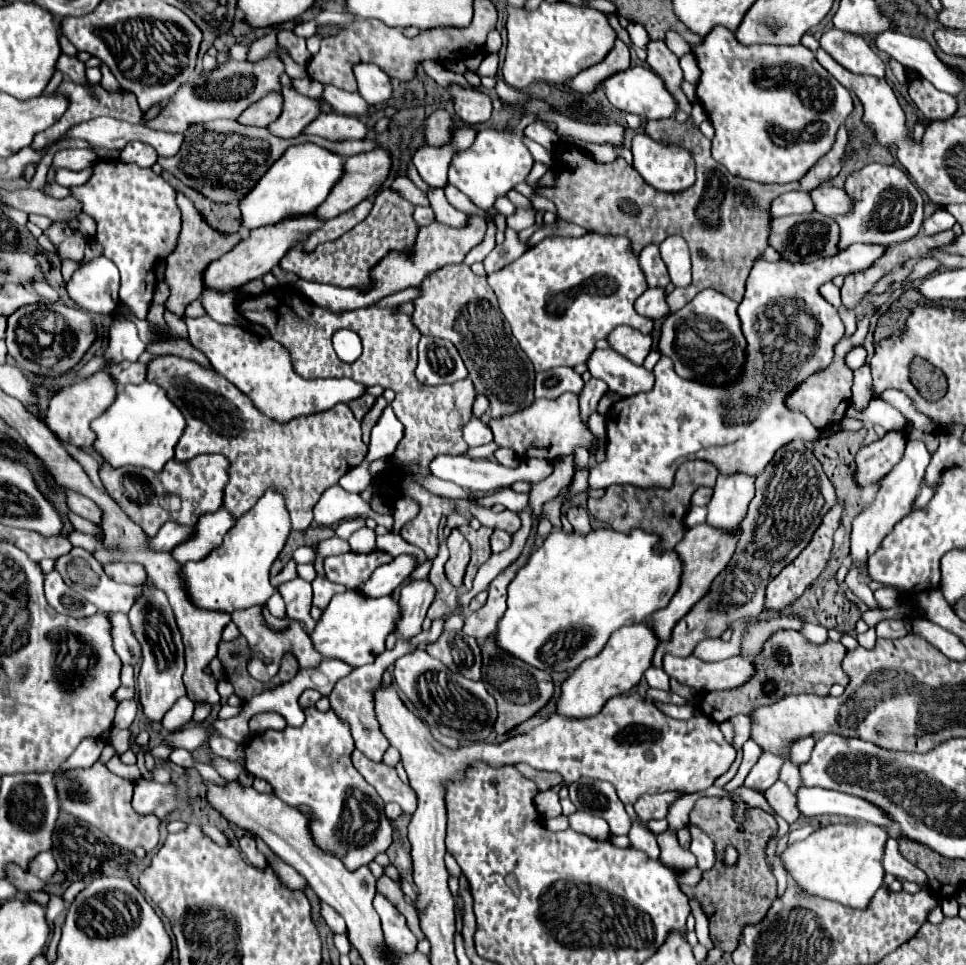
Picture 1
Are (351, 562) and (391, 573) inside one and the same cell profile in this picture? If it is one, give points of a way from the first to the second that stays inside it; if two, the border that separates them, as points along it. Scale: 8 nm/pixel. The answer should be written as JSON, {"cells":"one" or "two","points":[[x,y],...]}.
{"cells":"two","points":[[356,589],[362,582],[367,581],[367,579],[370,577],[370,574],[377,567],[390,563],[391,561],[393,561],[394,558]]}

